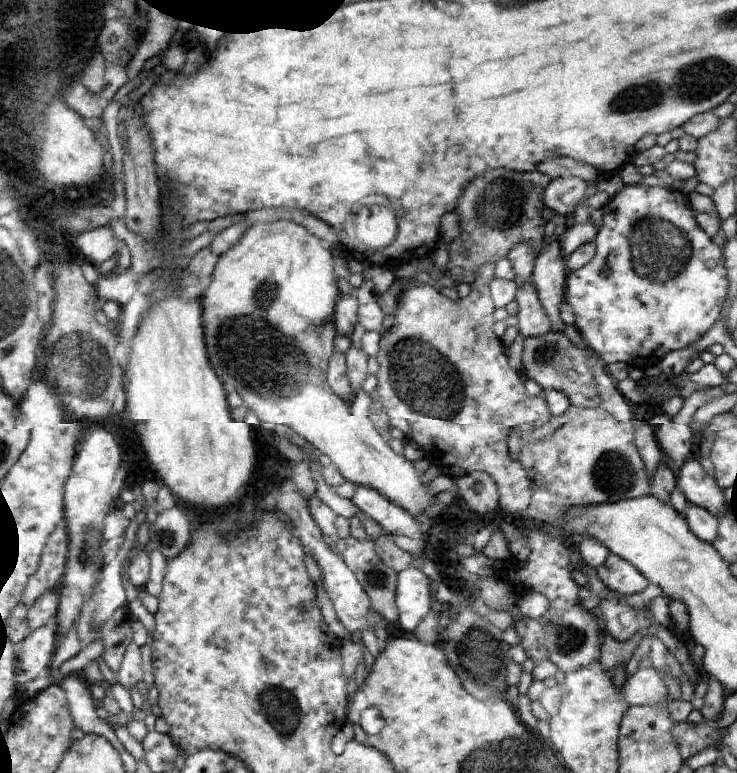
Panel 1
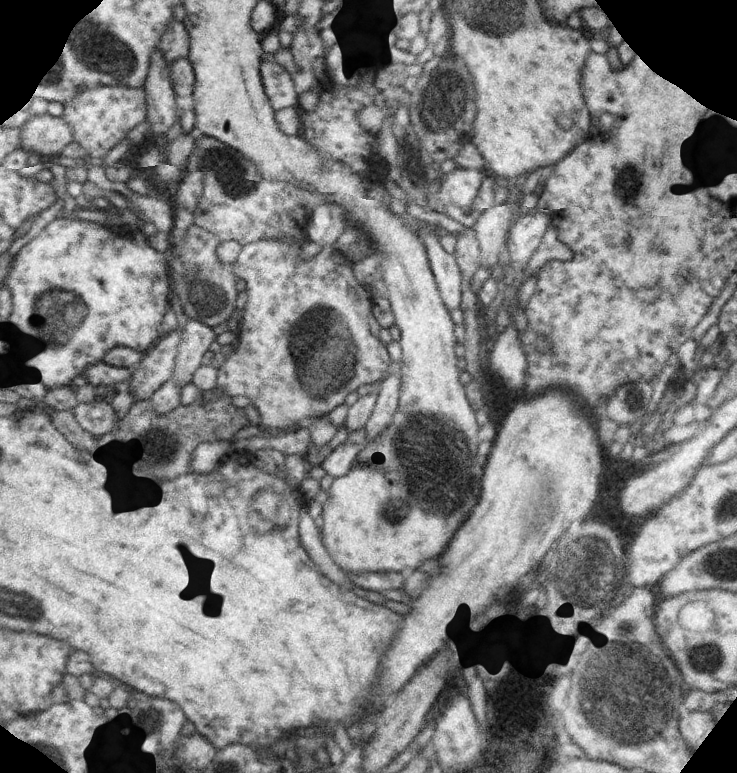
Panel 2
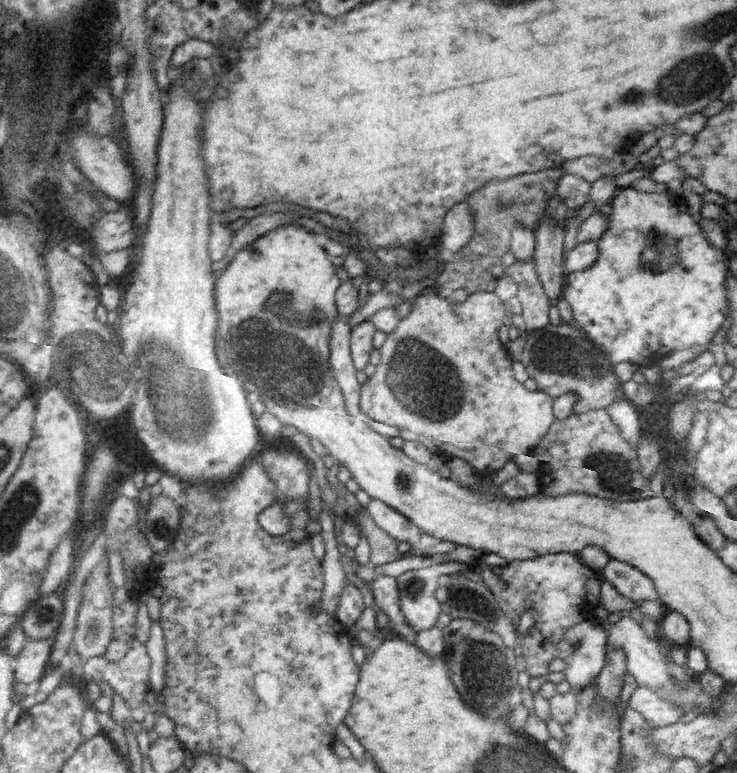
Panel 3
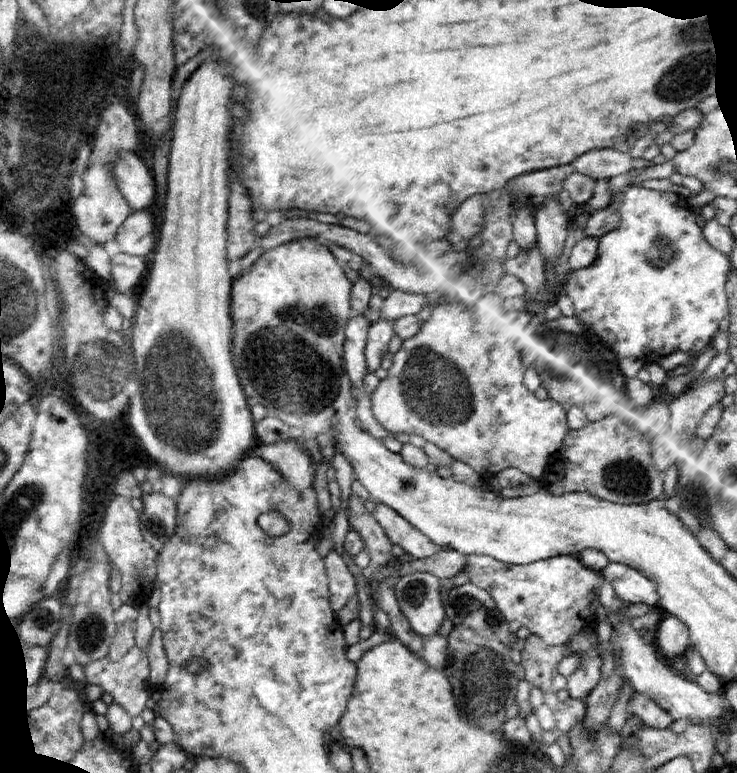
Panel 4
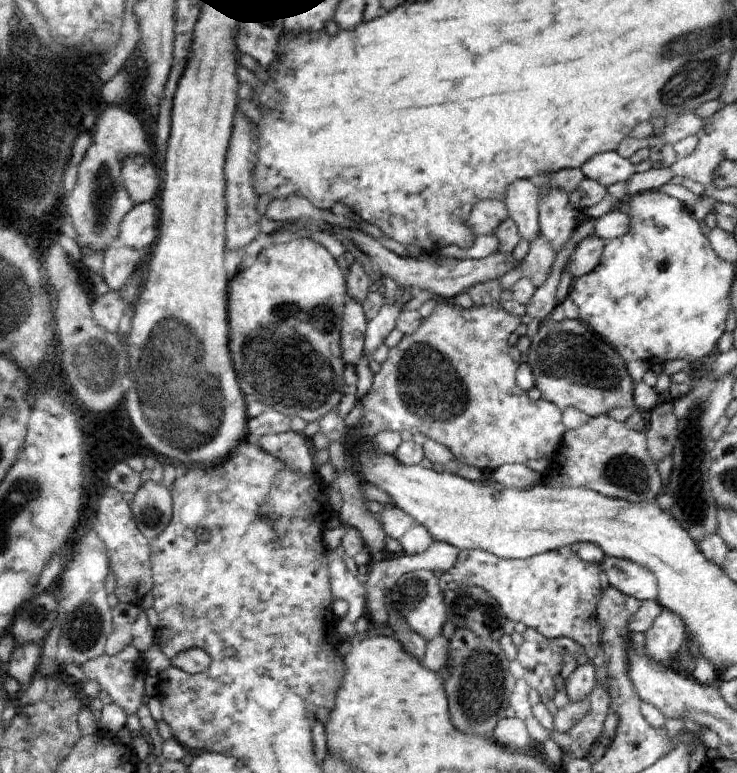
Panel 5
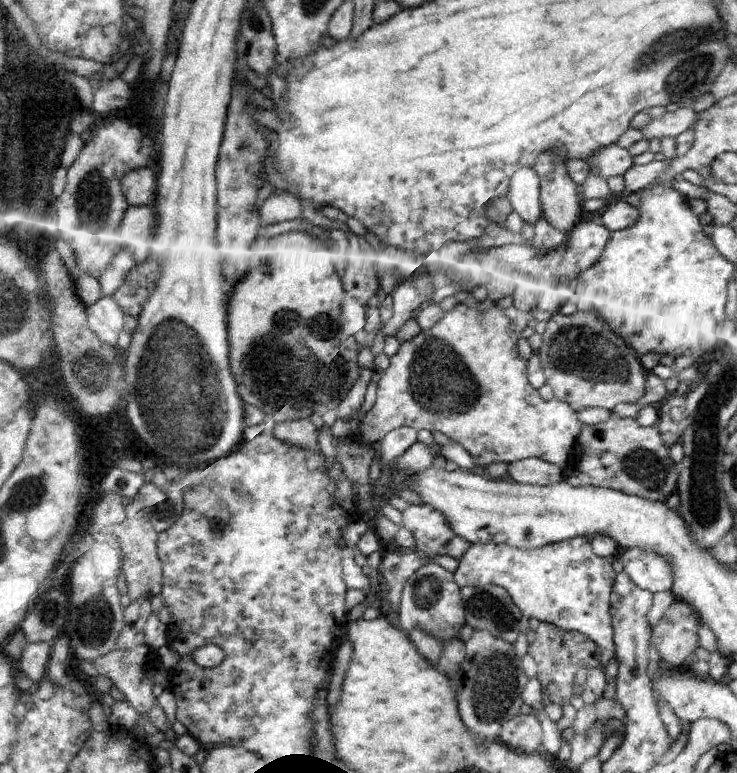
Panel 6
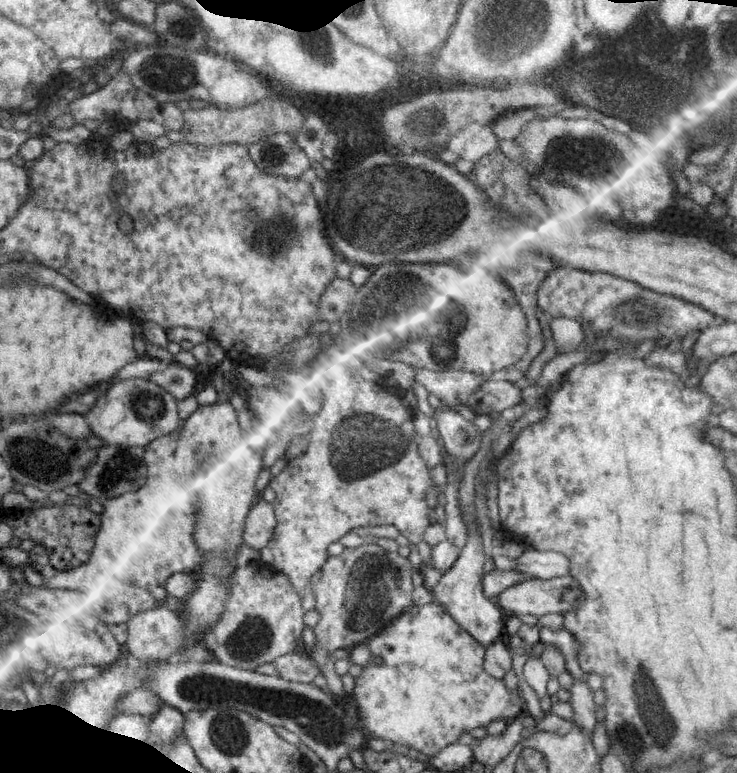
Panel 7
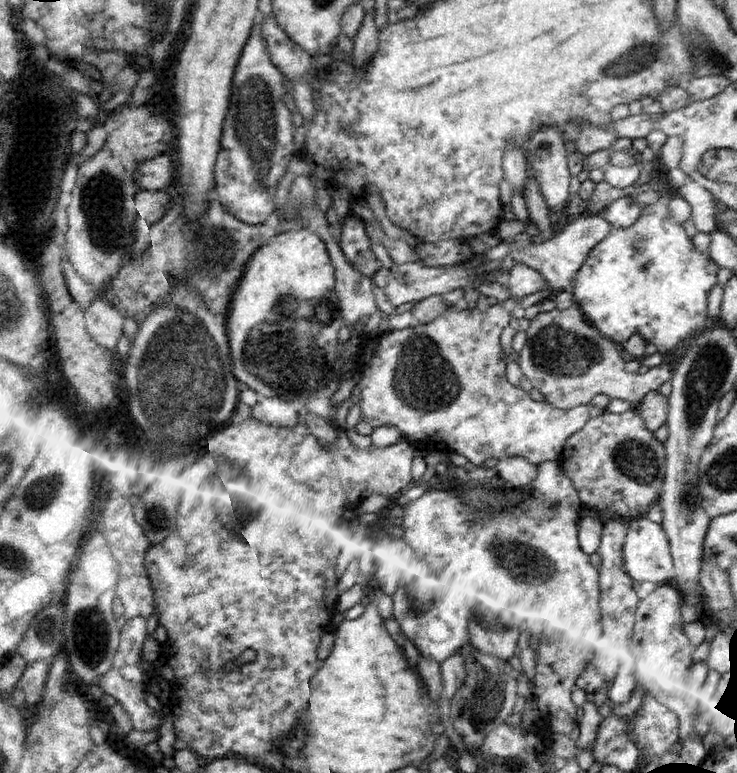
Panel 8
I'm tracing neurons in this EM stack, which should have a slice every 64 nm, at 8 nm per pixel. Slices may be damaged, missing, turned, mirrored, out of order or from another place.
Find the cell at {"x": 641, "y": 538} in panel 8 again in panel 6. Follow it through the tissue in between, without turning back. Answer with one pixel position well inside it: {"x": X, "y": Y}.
{"x": 651, "y": 571}

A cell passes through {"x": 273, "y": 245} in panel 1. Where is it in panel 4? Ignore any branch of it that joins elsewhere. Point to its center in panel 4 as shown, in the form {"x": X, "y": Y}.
{"x": 292, "y": 310}

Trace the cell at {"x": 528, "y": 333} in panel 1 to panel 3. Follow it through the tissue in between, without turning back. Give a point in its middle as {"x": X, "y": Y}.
{"x": 531, "y": 294}

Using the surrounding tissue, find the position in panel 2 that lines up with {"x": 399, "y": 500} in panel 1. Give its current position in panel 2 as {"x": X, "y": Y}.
{"x": 427, "y": 283}

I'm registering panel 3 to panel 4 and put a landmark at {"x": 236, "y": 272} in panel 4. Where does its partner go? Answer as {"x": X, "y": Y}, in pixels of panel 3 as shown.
{"x": 223, "y": 265}

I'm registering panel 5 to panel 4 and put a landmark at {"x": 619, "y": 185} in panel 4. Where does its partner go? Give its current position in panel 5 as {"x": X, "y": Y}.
{"x": 624, "y": 190}

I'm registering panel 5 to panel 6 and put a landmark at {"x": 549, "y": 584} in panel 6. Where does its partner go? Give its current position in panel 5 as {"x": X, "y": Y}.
{"x": 538, "y": 589}

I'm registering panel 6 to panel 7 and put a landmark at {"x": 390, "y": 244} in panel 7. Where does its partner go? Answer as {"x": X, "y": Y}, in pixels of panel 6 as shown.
{"x": 219, "y": 389}

